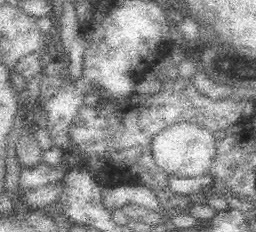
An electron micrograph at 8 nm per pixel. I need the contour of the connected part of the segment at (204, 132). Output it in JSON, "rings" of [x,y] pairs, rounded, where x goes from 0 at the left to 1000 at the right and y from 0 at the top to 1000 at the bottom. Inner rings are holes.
{"rings":[[[766,526],[680,530],[633,556],[602,591],[590,655],[605,707],[633,746],[680,763],[777,763],[785,754],[820,772],[832,703],[848,690],[848,608],[859,573]]]}

